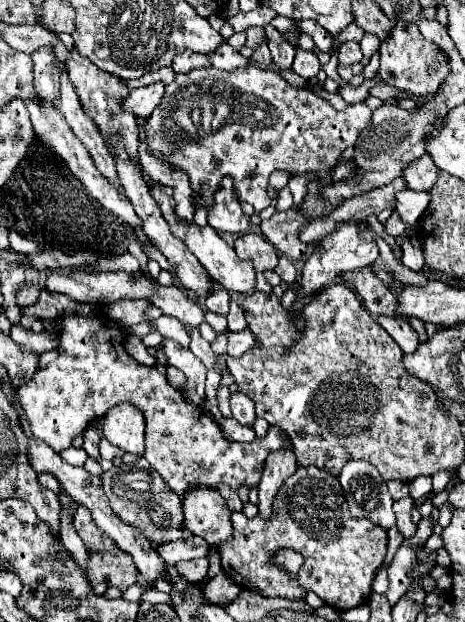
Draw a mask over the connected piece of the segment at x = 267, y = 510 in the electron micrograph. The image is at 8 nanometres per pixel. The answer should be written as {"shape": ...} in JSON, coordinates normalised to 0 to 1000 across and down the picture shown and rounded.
{"shape":[[[615,720],[594,723],[576,733],[568,756],[563,756],[563,772],[555,778],[559,830],[576,833],[585,826],[585,804],[589,804],[598,785],[606,781],[611,768],[619,768],[619,765],[628,765],[628,759],[637,759],[637,752],[641,752],[637,733]]]}

